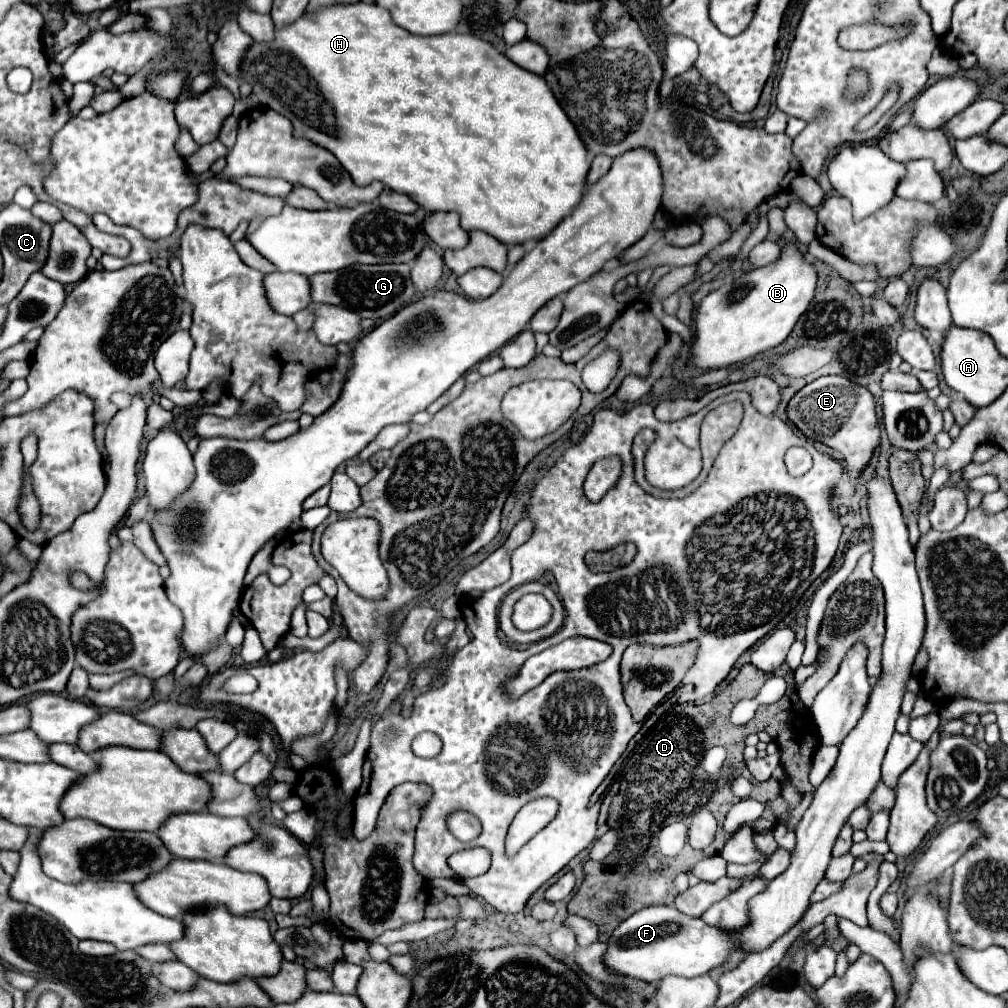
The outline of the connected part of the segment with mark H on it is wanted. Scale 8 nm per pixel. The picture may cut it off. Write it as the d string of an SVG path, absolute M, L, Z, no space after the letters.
M356 2L352 6L332 6L328 10L322 10L320 14L300 16L292 26L286 26L286 30L276 30L276 38L268 46L262 42L252 44L252 48L248 50L242 62L242 80L252 84L254 88L252 92L256 94L260 104L264 106L268 104L272 110L284 114L294 124L296 136L308 138L324 146L326 150L332 150L332 154L336 154L340 164L352 174L352 180L358 186L368 186L370 182L378 180L400 194L408 194L418 206L426 208L428 212L454 210L460 214L460 226L476 226L476 228L464 228L466 232L482 230L508 246L538 242L546 238L558 226L558 222L566 218L566 214L570 214L580 204L588 186L586 176L590 172L592 156L584 146L576 126L564 114L562 106L558 104L544 76L534 74L530 70L522 70L520 66L510 62L506 54L500 54L492 44L476 36L456 34L456 32L446 32L436 36L416 36L396 26L388 10L376 4Z

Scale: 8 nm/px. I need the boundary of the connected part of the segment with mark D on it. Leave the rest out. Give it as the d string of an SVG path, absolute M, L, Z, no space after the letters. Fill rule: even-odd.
M746 664L744 666L742 666L742 670L740 670L740 674L738 674L726 687L726 690L724 690L724 692L720 692L718 694L715 694L714 692L714 697L712 698L712 700L708 703L702 704L700 706L696 706L696 704L676 704L676 702L672 702L672 696L668 696L668 698L666 698L666 700L664 700L664 702L662 702L662 704L660 704L660 706L658 706L658 708L656 708L656 710L654 710L654 712L652 712L652 714L650 714L650 716L648 716L648 720L646 720L646 722L644 722L644 726L642 726L642 728L640 728L640 732L638 732L638 734L636 734L636 736L634 736L634 744L636 744L636 746L634 746L634 752L632 752L632 756L628 756L628 760L626 760L626 764L624 764L624 768L622 768L622 774L620 774L620 776L622 776L622 782L620 782L620 792L618 792L618 796L616 796L616 798L614 798L614 802L612 802L612 808L610 808L610 816L608 816L608 826L610 826L610 828L616 828L616 830L618 830L618 834L620 834L620 846L616 846L616 850L614 850L614 852L612 852L612 854L610 854L610 856L608 856L608 858L604 858L604 860L602 860L602 862L588 862L588 864L584 864L584 872L586 872L586 878L584 878L584 884L582 884L582 888L580 888L580 892L578 892L578 894L574 894L574 896L572 896L572 900L570 900L570 902L568 902L568 912L570 912L570 914L578 914L578 916L582 916L582 918L586 918L586 920L592 920L592 922L594 922L594 924L598 924L598 912L604 912L604 910L594 910L594 908L604 908L604 904L606 904L606 902L608 902L608 900L612 900L612 898L614 898L614 896L616 896L616 894L620 894L620 892L628 892L628 890L634 890L634 886L636 886L636 880L638 880L638 878L636 878L636 870L638 870L638 866L642 866L642 864L644 864L644 858L646 858L646 856L644 856L644 854L650 854L650 850L652 850L652 840L654 840L654 836L656 836L656 834L658 834L658 832L660 832L660 828L662 828L662 826L664 826L664 824L670 824L670 822L678 822L678 820L690 820L690 816L692 816L692 814L694 814L694 812L696 812L696 810L698 810L698 808L708 808L708 810L710 810L710 812L712 812L712 814L714 814L714 816L716 816L716 820L718 820L718 826L720 826L720 828L718 828L718 832L720 832L720 838L716 838L716 840L714 840L714 844L712 844L712 846L710 846L710 848L706 848L706 850L704 850L704 854L706 854L706 856L712 856L712 854L718 854L718 852L720 852L720 850L722 850L722 846L724 846L724 842L726 842L726 840L728 840L728 834L726 834L726 832L724 832L724 830L722 830L722 822L724 822L724 818L726 818L726 812L728 812L728 808L730 808L730 806L732 806L732 804L734 804L734 802L736 802L736 798L734 798L734 794L732 794L732 792L730 792L730 788L728 788L728 786L726 786L726 784L720 784L720 782L718 782L718 780L708 780L708 778L706 778L706 772L704 772L704 770L702 770L702 766L700 766L700 762L702 762L702 756L704 756L704 751L706 749L710 749L714 746L726 746L726 748L744 748L744 738L746 740L746 738L748 737L749 734L753 734L752 730L754 730L754 732L760 732L760 730L768 730L768 732L772 732L772 728L768 728L768 724L774 724L774 722L778 722L778 720L776 720L776 718L774 718L774 716L776 716L776 712L780 712L780 706L778 706L778 704L784 704L784 706L788 706L788 704L792 704L792 702L786 702L786 700L784 700L784 698L782 698L782 700L780 700L780 702L774 703L774 704L770 704L770 705L761 705L758 707L758 712L756 710L755 714L756 716L754 716L754 718L752 718L749 722L747 722L746 726L743 725L735 725L734 724L730 724L730 710L732 712L735 704L738 702L738 700L744 700L744 699L753 699L754 696L757 696L760 688L762 688L762 684L764 684L764 682L766 682L766 680L768 680L768 676L772 676L772 674L766 674L766 672L762 672L762 670L758 670L758 668L756 668L756 666L752 666L752 664ZM696 708L698 708L698 712L700 713L700 715L705 715L706 716L706 731L704 732L704 716L702 716L702 720L700 720L700 716L696 716ZM732 738L734 738L734 740L738 740L738 746L734 746L734 744L732 744ZM600 888L608 888L608 890L614 890L614 892L612 892L612 894L610 894L610 892L608 892L608 894L602 894L602 892L598 892L598 890L600 890Z

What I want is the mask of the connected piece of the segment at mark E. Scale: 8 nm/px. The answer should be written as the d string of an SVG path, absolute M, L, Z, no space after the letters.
M822 376L806 384L788 404L788 418L796 428L830 448L836 448L846 464L850 478L858 478L868 466L876 446L880 444L880 422L876 414L876 400L872 392L844 376Z

